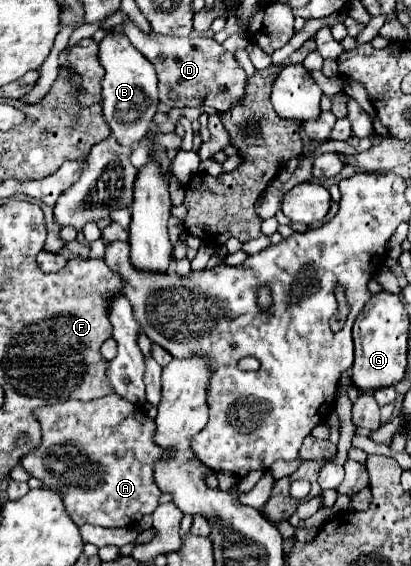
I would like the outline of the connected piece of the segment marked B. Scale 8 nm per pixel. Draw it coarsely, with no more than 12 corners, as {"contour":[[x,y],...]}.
{"contour":[[125,35],[99,43],[103,117],[119,145],[157,113],[157,77]]}

